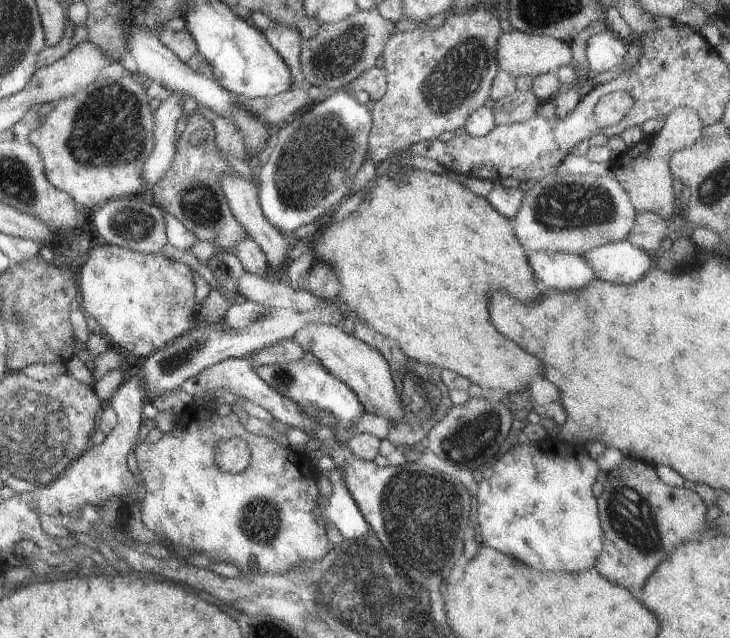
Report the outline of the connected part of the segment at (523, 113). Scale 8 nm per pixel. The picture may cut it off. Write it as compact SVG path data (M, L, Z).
M513 90L493 101L491 112L496 125L517 124L533 117L540 100L531 91Z

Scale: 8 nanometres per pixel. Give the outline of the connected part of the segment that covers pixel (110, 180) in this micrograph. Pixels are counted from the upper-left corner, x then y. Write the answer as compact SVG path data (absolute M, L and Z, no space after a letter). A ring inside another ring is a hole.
M131 71L121 75L115 82L101 76L93 80L93 82L83 88L83 90L79 90L79 92L75 92L75 94L72 94L67 98L58 100L57 104L55 104L55 107L49 114L41 117L39 126L27 134L27 142L31 144L31 146L35 146L37 151L39 151L47 182L49 182L52 187L67 194L67 196L69 196L79 208L84 209L85 212L90 212L97 205L105 202L105 200L111 200L111 198L129 197L130 195L139 196L144 189L141 178L141 166L143 166L145 158L147 158L147 155L151 152L151 148L153 148L153 140L151 140L151 132L153 132L153 116L152 110L149 108L147 96L145 95L144 89L141 88L141 85L142 82L139 77Z

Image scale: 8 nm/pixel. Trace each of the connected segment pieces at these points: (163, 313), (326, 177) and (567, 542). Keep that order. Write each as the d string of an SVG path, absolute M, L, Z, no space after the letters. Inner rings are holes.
M101 244L87 249L79 268L79 307L98 324L110 342L111 347L123 348L127 354L145 358L173 338L185 334L189 328L198 324L193 303L193 274L187 264L169 260L161 251L157 253L140 253L118 247L114 244Z
M346 89L331 91L323 101L311 104L307 110L303 110L301 114L299 112L295 117L272 137L265 164L254 168L261 214L279 234L285 236L302 224L313 223L323 212L332 210L349 192L355 172L359 170L363 160L366 160L367 136L372 124L370 110L365 104L359 104Z
M551 436L539 441L515 443L505 454L498 454L487 468L491 468L491 474L477 482L475 492L477 534L485 546L539 570L572 573L594 567L602 547L603 532L591 486L600 468L583 446L567 444Z

